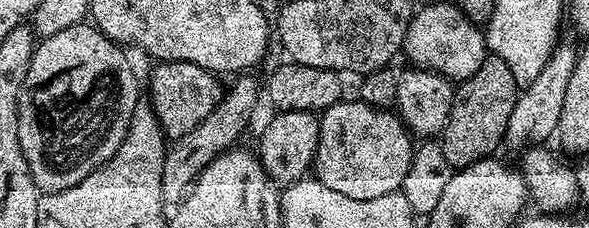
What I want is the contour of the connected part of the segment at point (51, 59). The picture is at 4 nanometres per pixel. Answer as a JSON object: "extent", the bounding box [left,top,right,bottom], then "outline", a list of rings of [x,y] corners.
{"extent":[17,24,141,191],"outline":[[[91,24],[65,28],[36,45],[35,55],[29,64],[29,76],[25,76],[19,97],[17,140],[25,156],[25,164],[29,166],[29,172],[40,191],[73,188],[73,184],[85,180],[89,172],[109,161],[113,152],[117,152],[129,128],[133,108],[141,101],[135,70],[130,60],[123,55],[123,50],[120,43],[106,38]]]}

